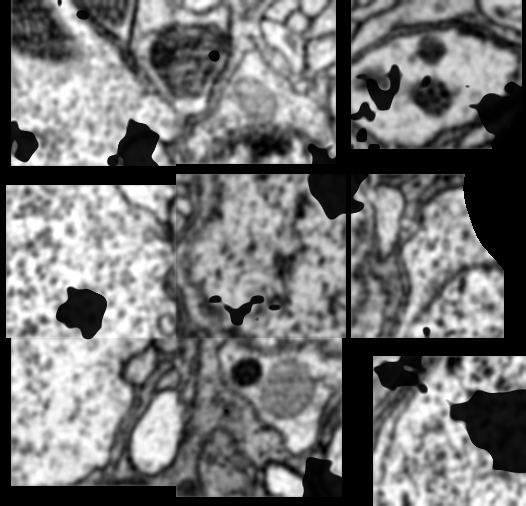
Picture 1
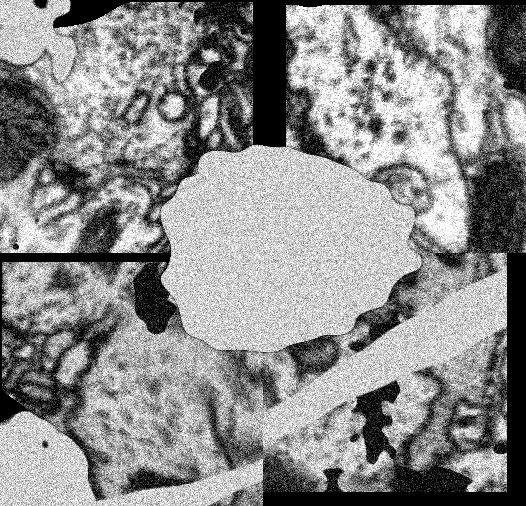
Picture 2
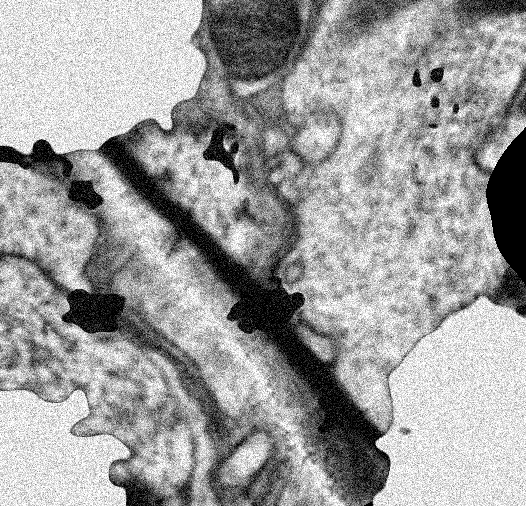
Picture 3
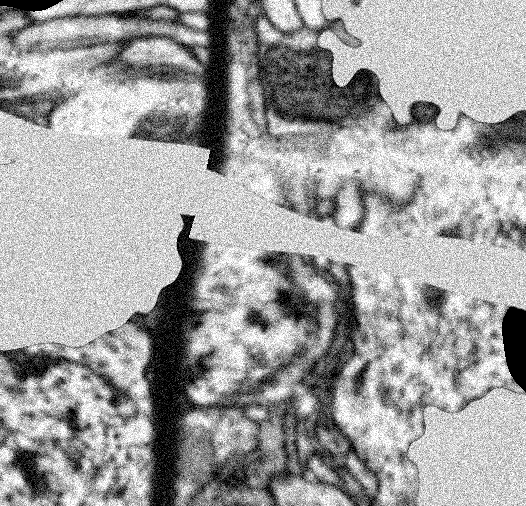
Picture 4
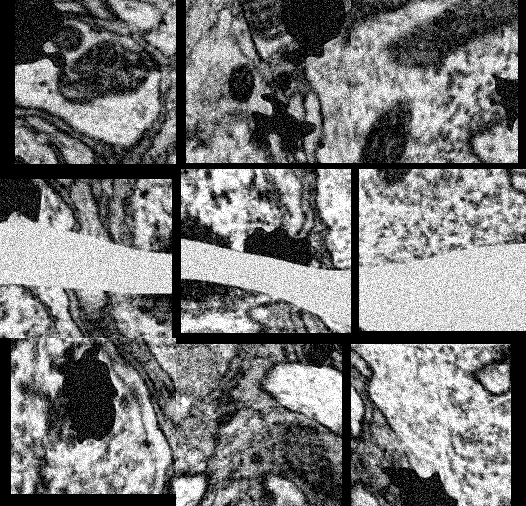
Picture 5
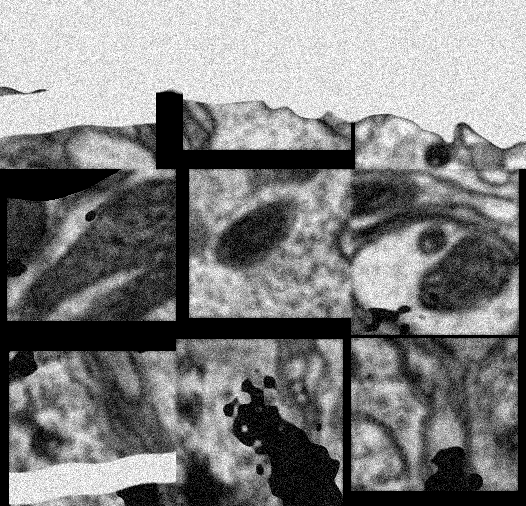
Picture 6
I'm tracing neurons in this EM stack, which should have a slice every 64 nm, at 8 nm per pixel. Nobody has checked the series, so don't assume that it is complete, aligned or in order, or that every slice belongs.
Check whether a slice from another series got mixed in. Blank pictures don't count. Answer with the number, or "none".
2

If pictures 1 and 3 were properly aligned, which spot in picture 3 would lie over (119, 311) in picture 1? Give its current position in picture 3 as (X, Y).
(344, 255)

